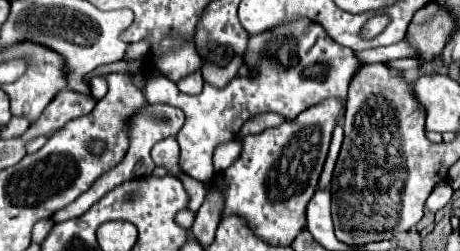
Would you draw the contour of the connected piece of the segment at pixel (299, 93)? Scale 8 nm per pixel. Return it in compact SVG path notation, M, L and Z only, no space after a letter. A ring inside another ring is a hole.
M307 17L277 25L259 35L251 35L243 61L251 75L235 77L225 89L211 89L205 85L201 95L195 97L179 93L177 85L167 77L147 81L145 97L149 103L169 103L183 109L187 115L183 129L177 133L181 147L179 167L197 181L207 181L215 175L211 161L215 147L237 139L247 119L265 111L279 113L285 119L295 119L301 111L325 99L335 97L339 101L347 101L349 83L363 65L355 51L335 43L319 23Z

